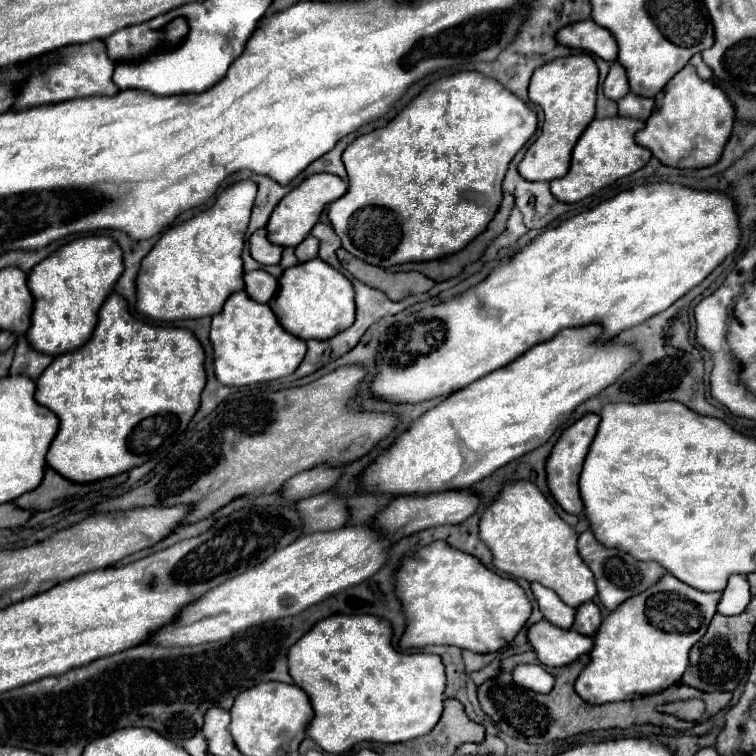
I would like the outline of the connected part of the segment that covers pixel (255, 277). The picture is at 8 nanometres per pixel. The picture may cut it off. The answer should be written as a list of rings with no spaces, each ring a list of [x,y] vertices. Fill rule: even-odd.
[[[266,270],[246,272],[244,282],[246,282],[246,292],[250,294],[250,298],[254,298],[262,304],[270,302],[270,298],[274,296],[274,292],[278,288],[278,280],[272,274],[268,274]]]

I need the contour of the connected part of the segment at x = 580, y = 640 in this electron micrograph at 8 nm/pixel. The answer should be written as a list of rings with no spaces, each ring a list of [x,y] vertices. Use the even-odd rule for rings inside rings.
[[[548,620],[530,626],[528,640],[544,666],[568,666],[592,648],[592,638],[580,636],[574,630],[562,630]]]

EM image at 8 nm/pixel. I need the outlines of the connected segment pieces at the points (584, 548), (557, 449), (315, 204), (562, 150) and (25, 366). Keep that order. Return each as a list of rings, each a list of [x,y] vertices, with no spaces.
[[[586,530],[580,534],[578,552],[584,558],[584,562],[590,566],[590,570],[594,572],[596,586],[598,586],[598,598],[610,612],[618,608],[618,604],[626,602],[630,596],[636,596],[638,592],[646,592],[646,588],[652,588],[666,574],[666,570],[658,562],[640,562],[622,550],[602,546],[594,538],[592,530]]]
[[[586,414],[580,418],[576,424],[566,428],[562,436],[558,438],[556,446],[552,448],[552,454],[546,462],[546,472],[548,472],[548,488],[554,496],[554,500],[568,512],[568,514],[580,514],[582,512],[582,502],[578,494],[578,476],[580,476],[580,466],[584,464],[588,448],[594,440],[596,434],[596,414]]]
[[[312,174],[312,176],[308,176],[300,186],[296,186],[290,194],[286,194],[282,198],[278,208],[274,208],[274,212],[266,224],[268,240],[272,244],[278,244],[278,246],[298,246],[310,234],[314,224],[318,222],[322,210],[330,202],[334,202],[342,194],[346,194],[346,190],[348,190],[346,182],[334,174]]]
[[[590,54],[566,56],[562,60],[552,60],[550,64],[544,64],[542,68],[534,70],[528,88],[530,100],[544,110],[546,120],[542,126],[542,134],[534,140],[534,144],[524,154],[524,160],[518,164],[518,172],[522,176],[550,176],[550,180],[554,180],[568,172],[572,148],[594,118],[596,88],[598,68]]]
[[[20,336],[18,344],[16,344],[16,354],[14,354],[10,374],[22,374],[22,376],[28,376],[28,378],[36,380],[50,366],[50,362],[52,362],[52,358],[48,354],[42,354],[38,350],[34,350],[30,346],[28,338]]]

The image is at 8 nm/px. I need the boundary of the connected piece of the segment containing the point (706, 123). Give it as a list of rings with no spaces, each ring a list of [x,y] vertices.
[[[684,66],[662,90],[662,98],[654,112],[650,114],[650,120],[646,120],[646,126],[636,132],[636,142],[646,146],[662,164],[666,166],[676,166],[676,168],[702,168],[718,162],[722,148],[726,140],[730,138],[734,124],[734,106],[728,100],[728,96],[714,84],[702,80],[696,74],[694,66]]]

